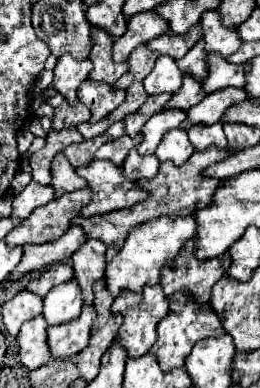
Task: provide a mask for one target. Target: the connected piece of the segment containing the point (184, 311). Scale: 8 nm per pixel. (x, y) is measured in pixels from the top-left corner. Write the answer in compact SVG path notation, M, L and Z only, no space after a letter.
M176 292L170 296L170 310L166 314L166 318L162 318L156 326L156 332L158 332L158 340L156 344L150 348L150 352L158 358L160 366L164 372L170 372L172 368L182 368L184 366L184 360L186 356L192 352L194 344L202 338L218 338L224 334L224 328L222 328L222 322L218 318L218 314L214 312L212 306L202 306L198 304L192 296L184 294L184 292Z

